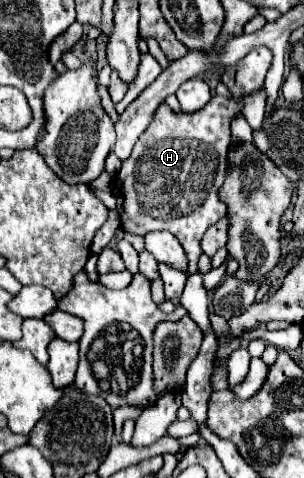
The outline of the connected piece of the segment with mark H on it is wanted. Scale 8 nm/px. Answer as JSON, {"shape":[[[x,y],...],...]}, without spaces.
{"shape":[[[260,46],[260,48],[254,48],[252,52],[248,52],[248,56],[244,56],[240,62],[236,62],[234,76],[232,76],[232,80],[228,80],[230,82],[228,90],[232,92],[232,98],[214,96],[208,102],[208,106],[204,106],[200,112],[176,114],[168,108],[168,104],[160,104],[152,124],[138,138],[138,142],[132,150],[132,156],[122,164],[120,172],[116,176],[116,196],[120,198],[118,214],[120,214],[122,230],[132,232],[132,234],[142,234],[142,236],[148,232],[154,232],[154,230],[172,232],[180,240],[180,244],[190,260],[190,264],[188,264],[190,274],[194,274],[198,270],[196,262],[198,262],[198,256],[202,254],[200,240],[202,240],[204,232],[226,214],[226,204],[220,200],[218,192],[224,184],[226,170],[228,170],[230,122],[242,114],[240,100],[256,90],[262,90],[270,64],[272,64],[272,52],[268,48]]]}

